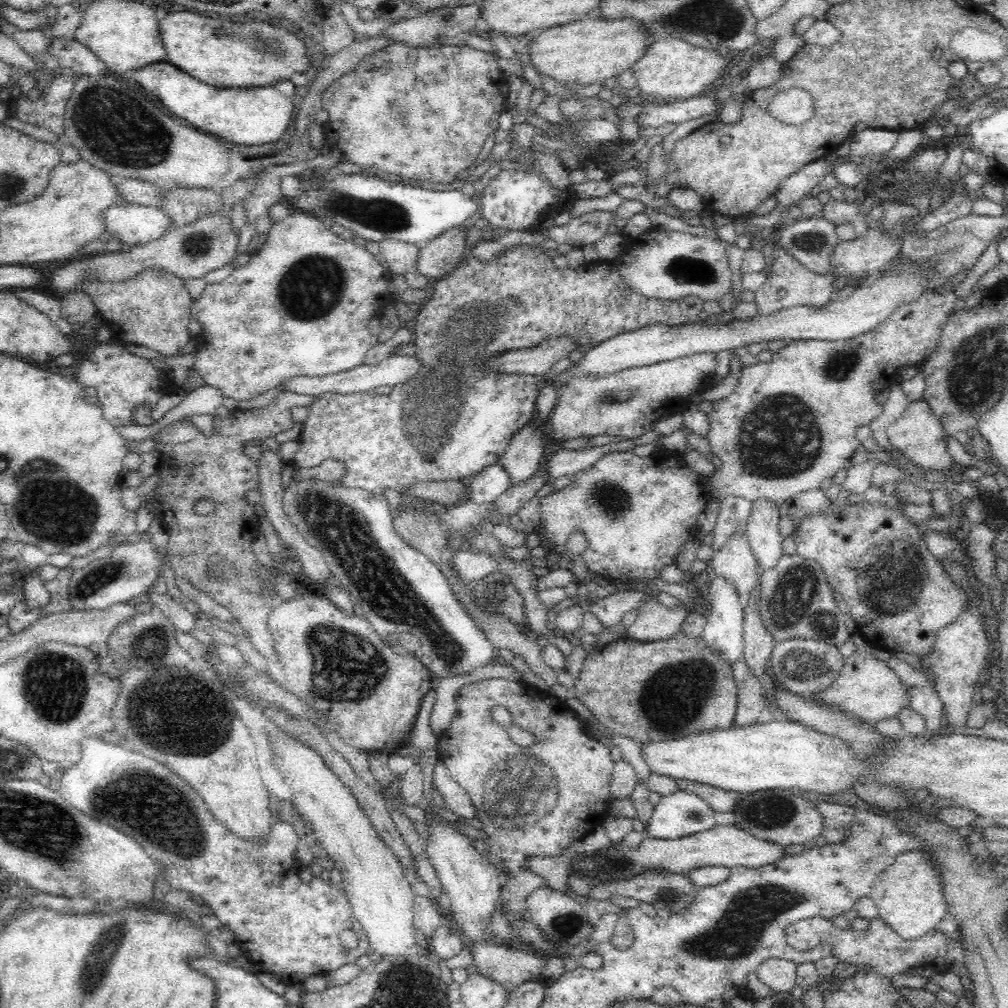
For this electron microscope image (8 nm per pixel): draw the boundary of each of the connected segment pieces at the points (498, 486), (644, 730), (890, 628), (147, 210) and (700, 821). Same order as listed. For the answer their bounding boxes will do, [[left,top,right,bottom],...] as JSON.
[[468,462,510,503],[574,632,736,744],[794,499,964,657],[103,203,176,246],[643,790,716,840]]

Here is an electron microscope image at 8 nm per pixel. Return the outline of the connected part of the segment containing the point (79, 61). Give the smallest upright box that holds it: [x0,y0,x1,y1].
[47,37,110,76]

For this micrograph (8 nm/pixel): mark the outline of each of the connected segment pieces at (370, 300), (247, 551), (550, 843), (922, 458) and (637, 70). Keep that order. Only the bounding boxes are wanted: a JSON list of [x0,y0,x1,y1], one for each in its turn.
[[192,209,388,402],[155,390,319,662],[435,677,615,886],[887,398,954,471],[630,37,732,101]]

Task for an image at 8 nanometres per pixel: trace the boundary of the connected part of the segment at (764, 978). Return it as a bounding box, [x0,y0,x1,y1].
[755,958,797,993]

